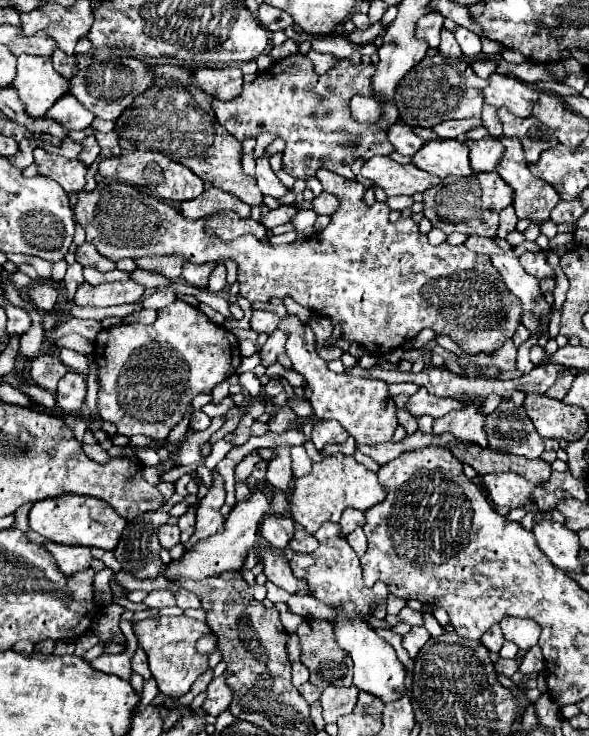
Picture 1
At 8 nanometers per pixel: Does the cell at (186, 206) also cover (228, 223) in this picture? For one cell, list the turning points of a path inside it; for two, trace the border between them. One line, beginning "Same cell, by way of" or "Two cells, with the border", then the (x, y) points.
Two cells, with the border (206, 218), (213, 216), (214, 214), (224, 213), (226, 210), (231, 210), (232, 212), (235, 212), (237, 215), (243, 217), (250, 217)

